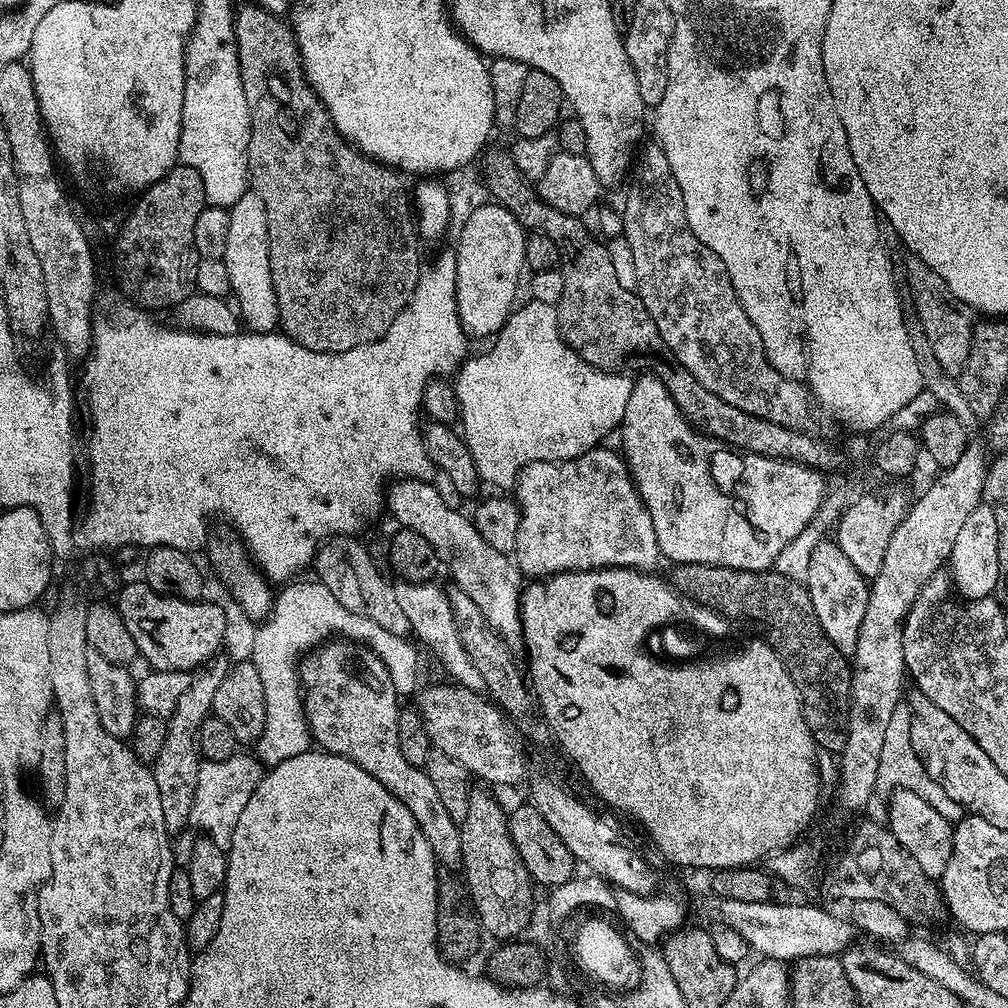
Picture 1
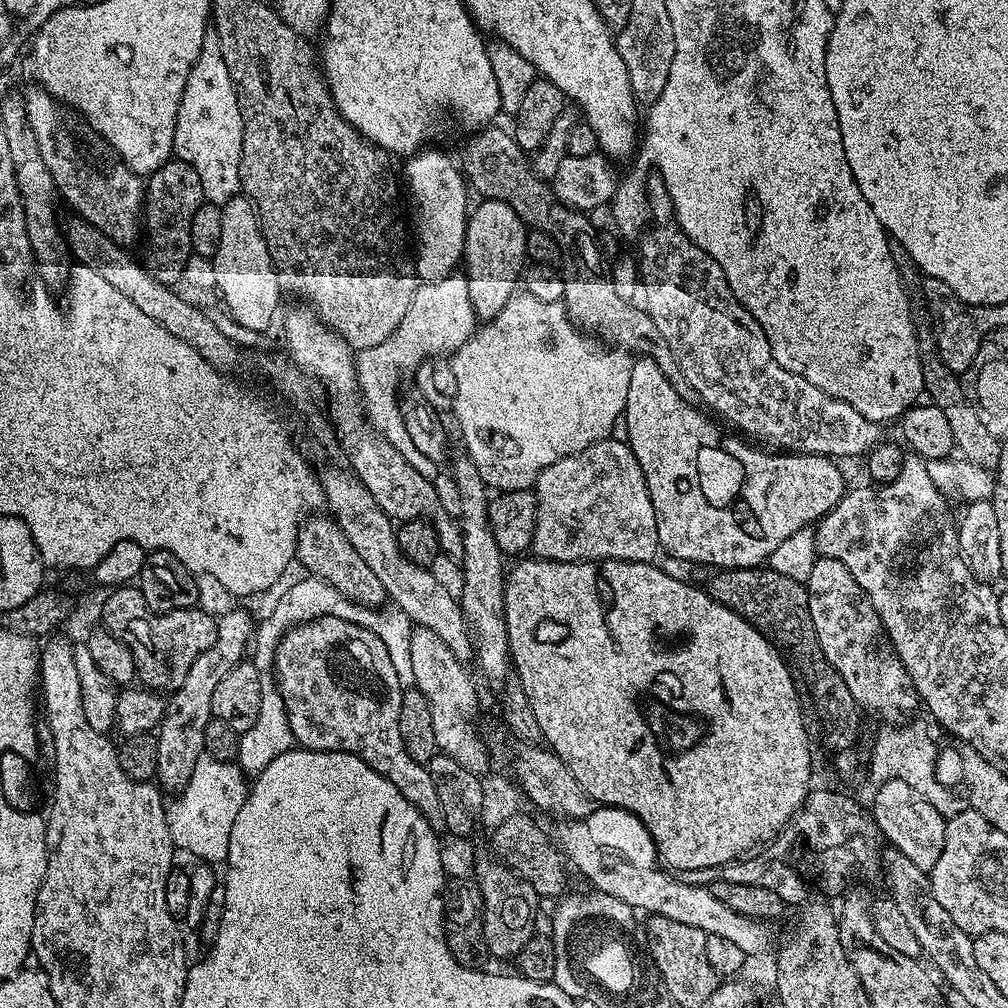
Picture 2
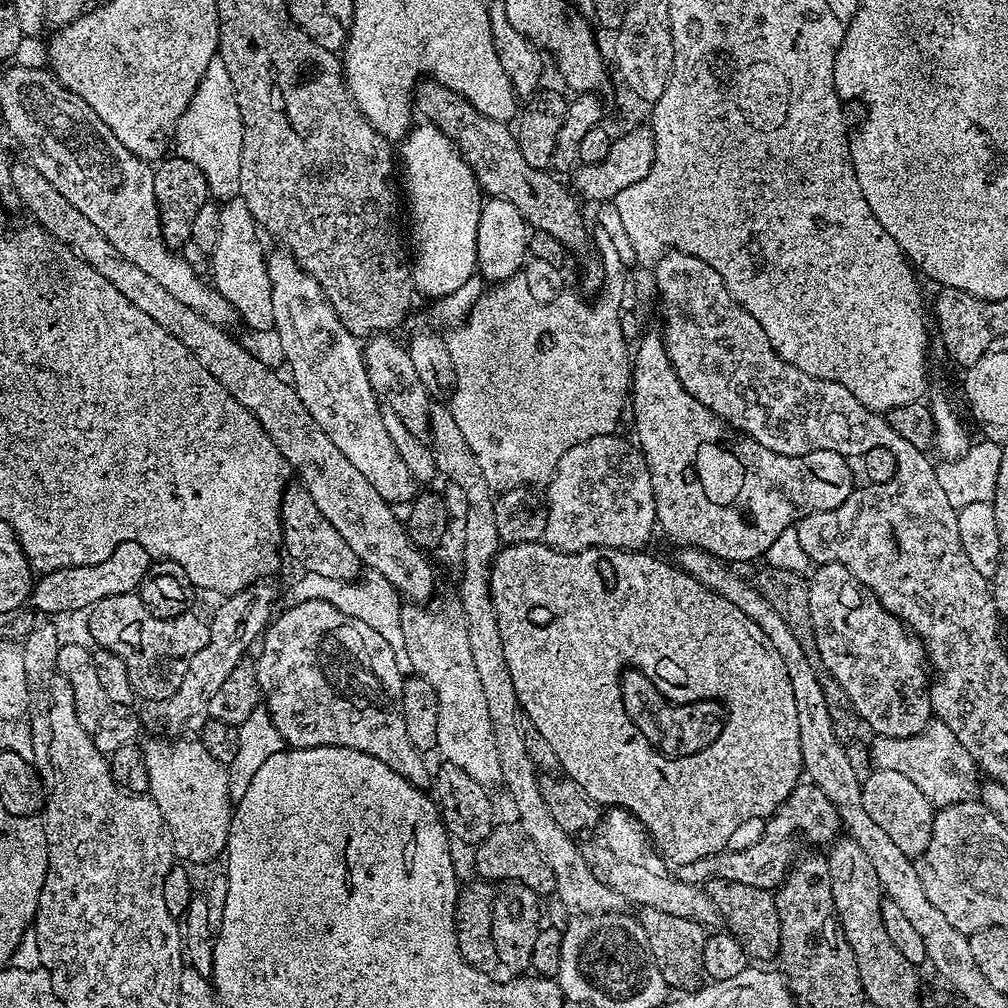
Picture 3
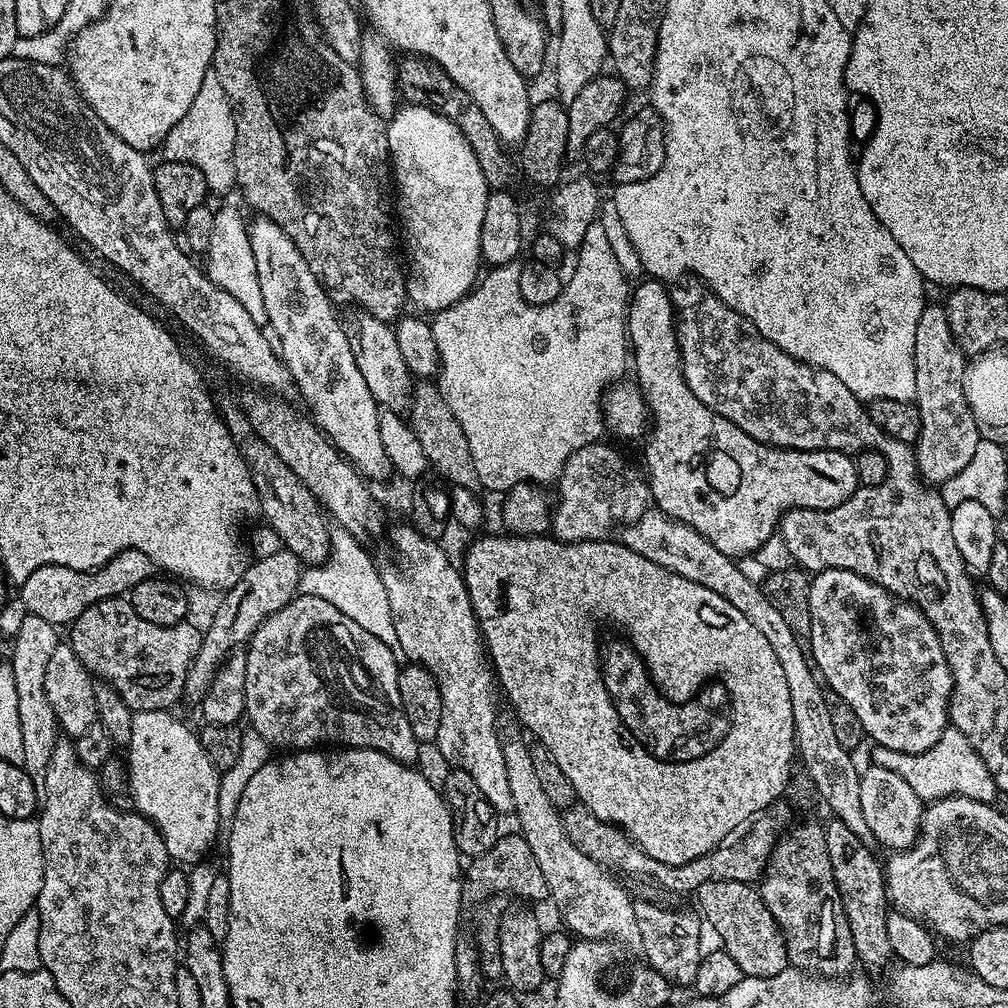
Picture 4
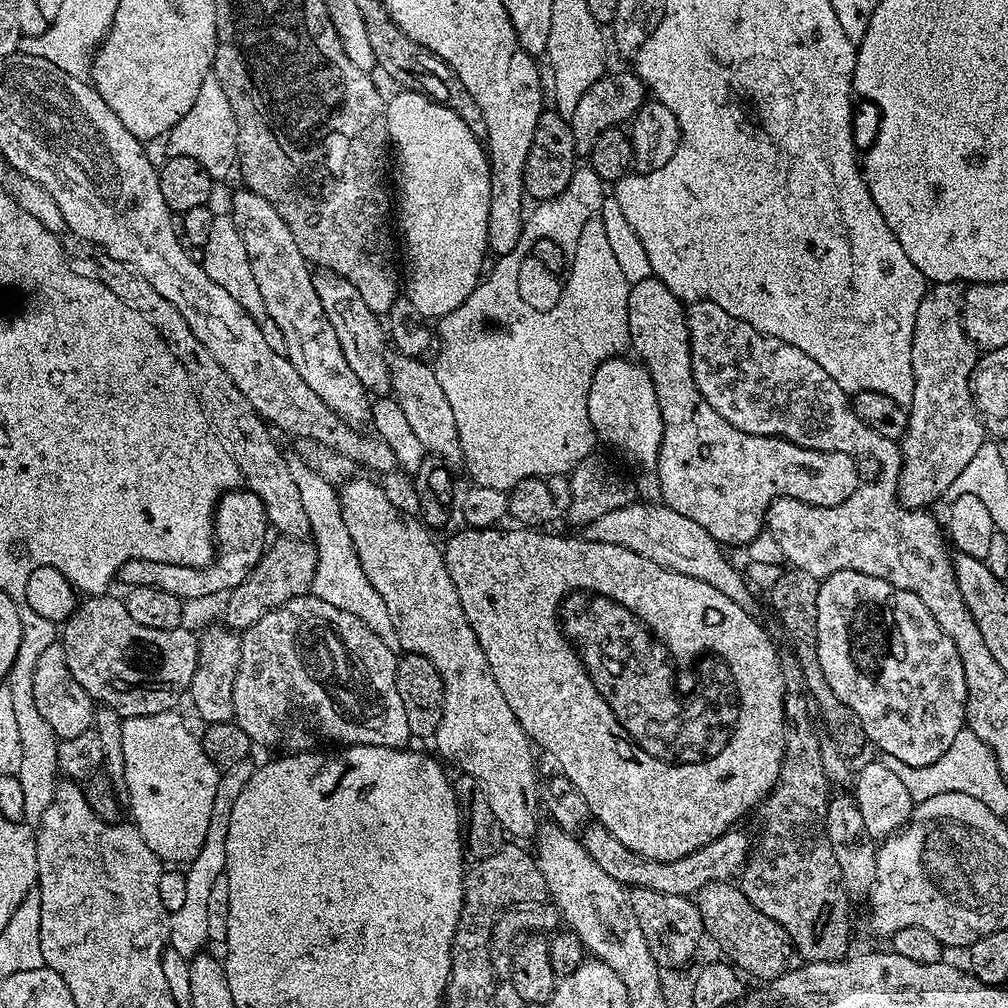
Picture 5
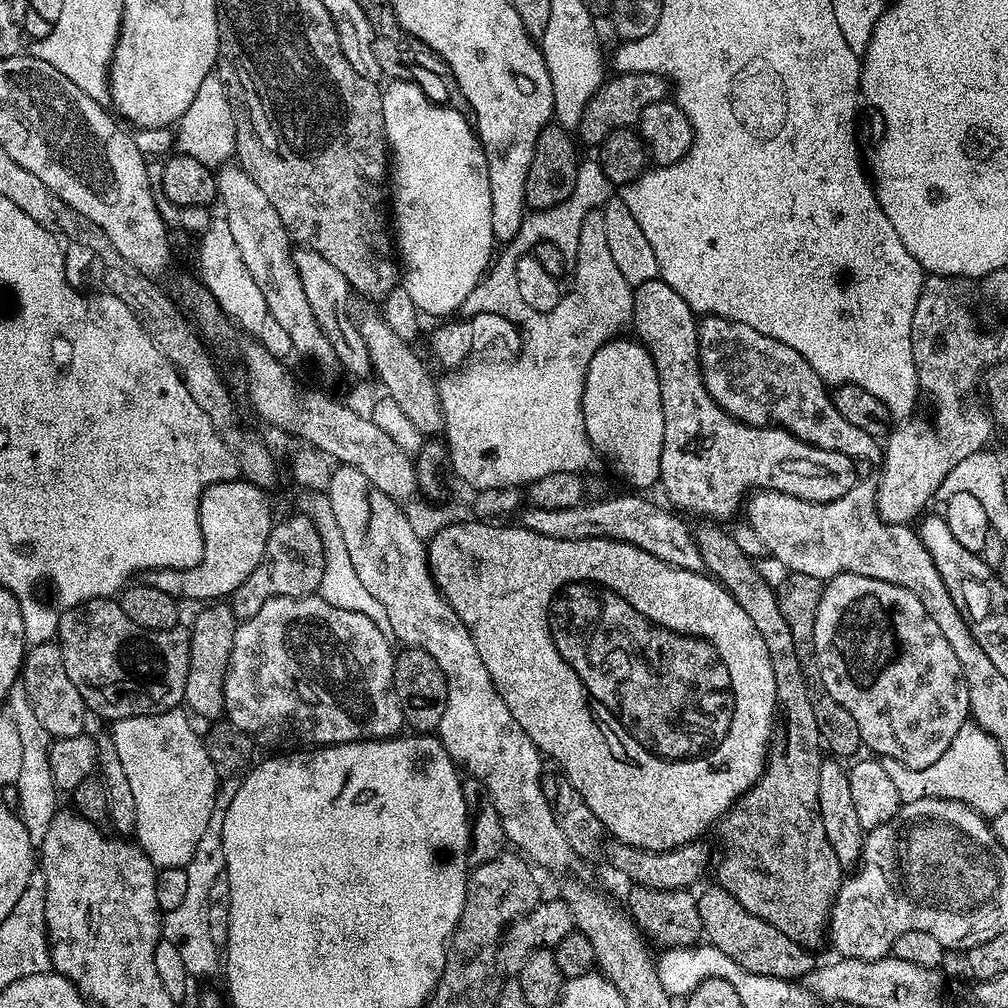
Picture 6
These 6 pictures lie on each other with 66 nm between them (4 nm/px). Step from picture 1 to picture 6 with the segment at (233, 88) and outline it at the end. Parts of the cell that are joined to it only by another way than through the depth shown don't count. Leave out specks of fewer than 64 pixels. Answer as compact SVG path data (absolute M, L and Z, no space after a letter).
M219 75L207 76L190 102L190 110L182 114L174 128L174 148L179 155L198 158L207 168L216 170L229 163L236 154L236 123L224 83Z

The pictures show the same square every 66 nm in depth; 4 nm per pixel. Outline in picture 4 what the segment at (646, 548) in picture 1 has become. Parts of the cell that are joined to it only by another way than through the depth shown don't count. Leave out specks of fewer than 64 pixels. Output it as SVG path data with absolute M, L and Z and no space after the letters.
M597 442L595 444L587 444L582 446L582 450L578 450L574 454L570 454L570 458L564 464L564 469L558 481L560 487L560 497L555 497L554 511L552 513L552 527L550 529L551 535L557 540L567 540L569 542L574 540L602 540L611 537L621 526L625 524L632 524L635 520L640 520L642 514L649 511L650 508L650 485L640 472L619 452L616 448L611 448L610 445L604 444L605 442Z

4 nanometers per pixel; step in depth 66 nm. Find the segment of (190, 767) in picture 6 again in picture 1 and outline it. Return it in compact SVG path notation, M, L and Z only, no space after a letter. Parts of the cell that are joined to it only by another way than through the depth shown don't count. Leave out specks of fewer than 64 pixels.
M237 754L222 762L204 760L196 775L196 793L188 818L189 825L193 829L196 827L197 833L211 840L214 846L227 850L234 834L234 826L238 826L242 810L246 807L246 802L250 802L250 794L254 794L264 774L265 769L252 754Z

